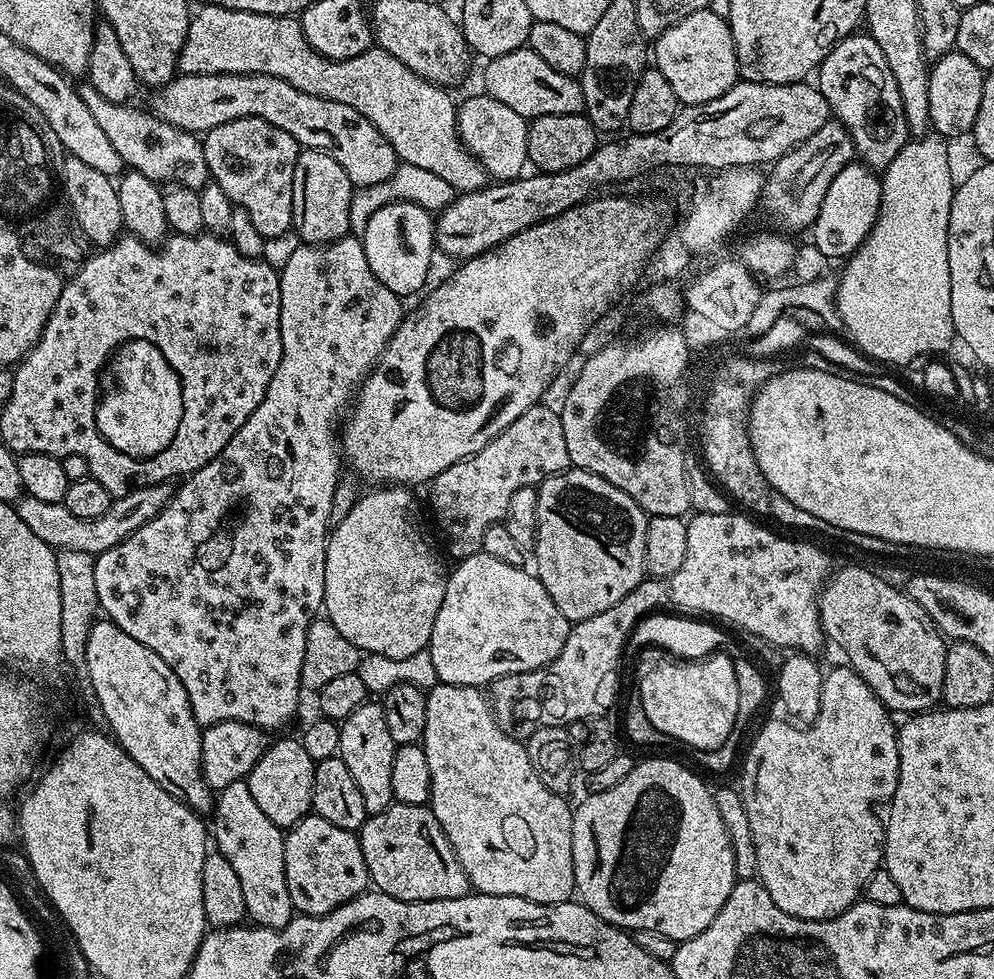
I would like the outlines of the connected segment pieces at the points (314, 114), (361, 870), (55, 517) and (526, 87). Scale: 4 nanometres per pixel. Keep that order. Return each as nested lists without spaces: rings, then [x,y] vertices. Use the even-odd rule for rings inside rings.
[[[177,74],[173,76],[169,84],[160,85],[159,89],[153,91],[152,105],[150,105],[150,111],[152,115],[157,116],[158,119],[164,120],[170,126],[178,126],[182,130],[193,134],[212,134],[217,130],[223,129],[226,122],[243,122],[246,118],[262,118],[266,122],[270,122],[270,126],[278,126],[278,130],[286,130],[286,134],[290,134],[296,139],[297,144],[301,149],[307,150],[310,148],[316,148],[319,152],[325,152],[330,154],[330,158],[334,158],[334,162],[338,162],[338,166],[342,166],[342,170],[346,170],[346,174],[350,178],[350,182],[356,188],[365,188],[366,186],[378,186],[378,182],[386,182],[386,178],[390,178],[394,174],[396,165],[398,163],[396,155],[394,154],[394,146],[390,146],[390,142],[386,142],[386,138],[382,138],[382,134],[376,129],[370,122],[366,122],[366,118],[362,118],[362,114],[358,114],[358,110],[354,110],[350,106],[346,106],[342,102],[330,102],[326,98],[318,98],[314,94],[306,94],[302,90],[298,90],[298,86],[290,86],[290,82],[286,82],[282,78],[274,78],[273,76],[267,76],[266,74]]]
[[[309,814],[287,829],[284,838],[284,869],[290,902],[301,916],[325,916],[369,891],[368,867],[362,858],[360,837],[353,829],[334,826],[326,818]]]
[[[168,482],[135,488],[125,496],[115,497],[110,510],[106,510],[106,514],[101,514],[99,518],[74,518],[64,503],[42,502],[42,498],[27,494],[21,496],[14,507],[18,518],[22,518],[22,522],[26,522],[26,526],[30,526],[30,530],[34,530],[34,534],[38,534],[38,538],[42,538],[42,542],[51,548],[59,551],[84,551],[92,557],[98,557],[110,550],[110,546],[118,546],[118,542],[134,534],[138,526],[146,526],[150,518],[157,516],[168,505],[173,491],[173,485]]]
[[[527,46],[510,54],[491,57],[485,64],[488,65],[484,68],[483,91],[505,106],[510,106],[514,114],[522,114],[529,122],[540,116],[578,116],[584,111],[584,91],[579,79],[558,74],[558,70],[553,70],[548,63],[542,62],[542,58],[538,58],[538,54],[534,54]]]

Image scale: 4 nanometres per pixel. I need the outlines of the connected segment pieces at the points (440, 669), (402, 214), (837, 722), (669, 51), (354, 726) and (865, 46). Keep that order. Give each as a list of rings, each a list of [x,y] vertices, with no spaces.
[[[481,551],[459,561],[455,567],[449,571],[446,598],[442,598],[438,618],[434,618],[432,640],[426,649],[430,658],[434,658],[437,681],[485,686],[503,674],[504,664],[543,666],[562,654],[570,622],[560,613],[558,606],[554,606],[550,594],[546,594],[546,586],[542,586],[535,571],[527,567],[506,566],[506,562],[498,562],[498,558],[490,558],[490,554]]]
[[[405,200],[382,206],[374,210],[374,218],[366,222],[362,239],[366,262],[370,262],[374,278],[395,296],[412,296],[427,282],[428,271],[432,268],[432,252],[437,251],[434,216],[428,209]]]
[[[850,666],[836,668],[825,675],[822,686],[822,702],[818,718],[807,726],[797,726],[787,719],[772,720],[760,728],[760,733],[752,740],[748,748],[748,757],[744,760],[744,769],[740,772],[740,784],[738,791],[742,802],[746,806],[746,818],[750,818],[750,834],[754,834],[754,850],[758,854],[758,870],[756,871],[760,885],[774,898],[774,906],[778,910],[786,910],[794,918],[806,918],[807,920],[829,920],[838,914],[842,914],[853,904],[861,899],[864,887],[868,885],[870,874],[874,874],[882,864],[884,850],[885,821],[882,812],[876,807],[887,805],[892,799],[894,790],[898,786],[898,735],[897,721],[890,715],[883,702],[862,682],[862,678]]]
[[[709,7],[694,10],[694,14],[686,14],[682,22],[674,22],[661,36],[655,37],[654,66],[660,71],[662,78],[670,82],[670,90],[674,90],[681,105],[705,104],[714,102],[714,98],[722,98],[726,90],[730,90],[738,83],[734,38],[727,19],[712,13]]]
[[[366,702],[354,710],[340,724],[340,760],[346,762],[346,770],[354,777],[362,793],[362,802],[369,816],[386,810],[394,803],[390,790],[390,773],[394,770],[394,754],[397,744],[390,738],[390,730],[386,726],[386,714],[383,703]]]
[[[853,34],[837,40],[820,63],[819,76],[822,98],[826,98],[832,116],[848,131],[859,163],[873,170],[888,168],[898,150],[910,143],[910,133],[902,110],[902,94],[898,94],[898,82],[894,82],[894,74],[890,74],[886,54],[882,54],[878,42],[867,34]]]

